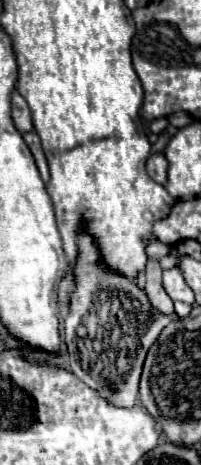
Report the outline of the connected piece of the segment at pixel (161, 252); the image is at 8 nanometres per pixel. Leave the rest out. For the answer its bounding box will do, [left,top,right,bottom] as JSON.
[146,238,172,260]

